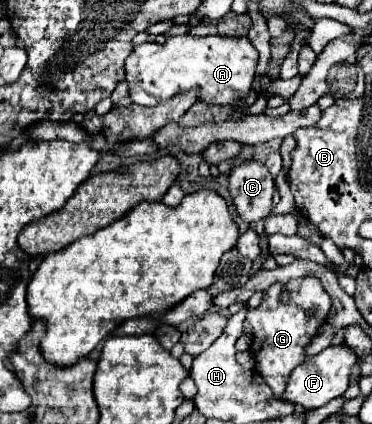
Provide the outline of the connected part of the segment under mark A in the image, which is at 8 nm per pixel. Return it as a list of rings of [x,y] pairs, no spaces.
[[[180,35],[180,37],[168,37],[164,45],[158,43],[142,43],[136,45],[130,57],[126,59],[126,81],[130,87],[130,99],[138,105],[152,107],[158,105],[160,101],[166,101],[168,97],[188,91],[190,87],[200,87],[200,99],[206,103],[220,103],[228,105],[234,103],[236,99],[248,95],[254,73],[256,73],[256,63],[258,63],[258,51],[252,47],[248,37],[200,37],[194,39],[190,35]]]

